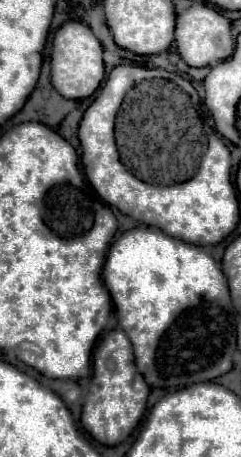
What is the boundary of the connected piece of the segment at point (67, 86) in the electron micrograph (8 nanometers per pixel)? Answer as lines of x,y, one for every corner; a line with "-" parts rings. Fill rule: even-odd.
66,22
54,34
52,42
52,84
64,98
86,98
92,96
104,80
102,46
84,22

